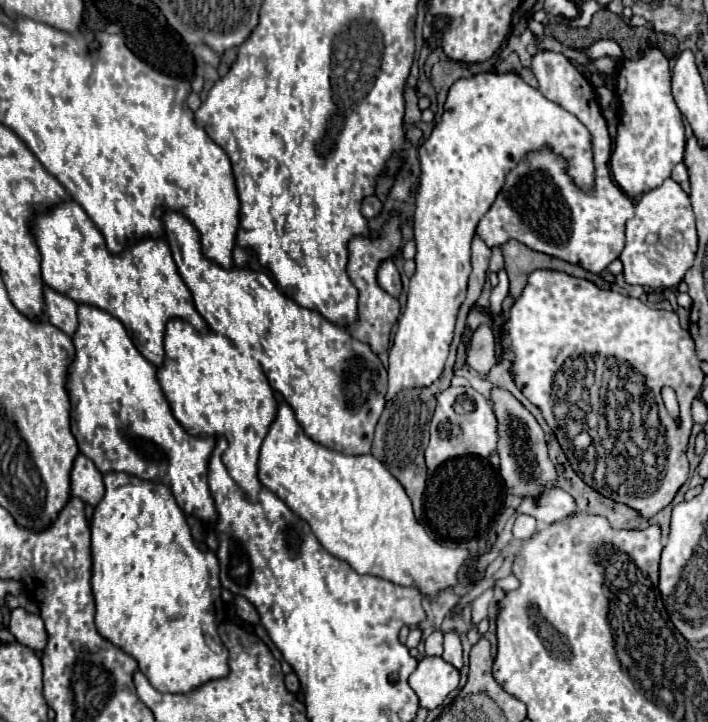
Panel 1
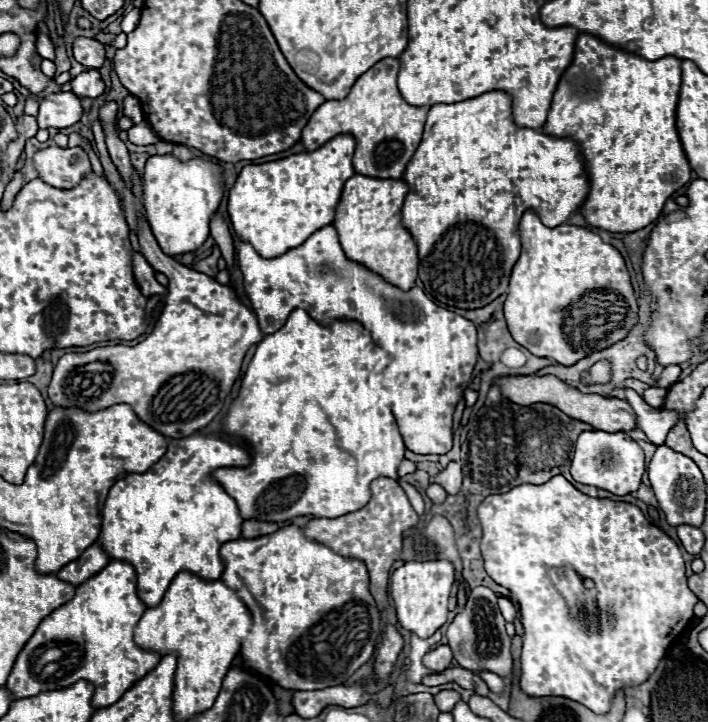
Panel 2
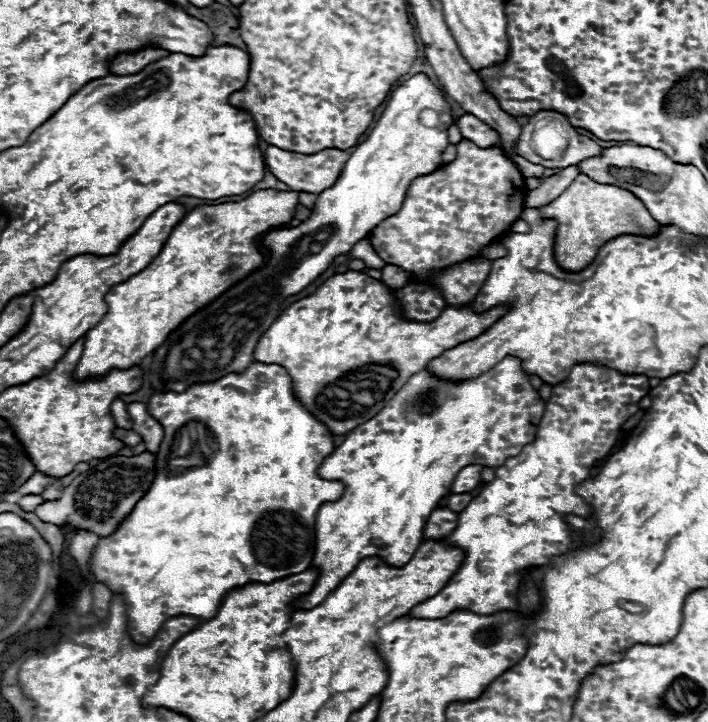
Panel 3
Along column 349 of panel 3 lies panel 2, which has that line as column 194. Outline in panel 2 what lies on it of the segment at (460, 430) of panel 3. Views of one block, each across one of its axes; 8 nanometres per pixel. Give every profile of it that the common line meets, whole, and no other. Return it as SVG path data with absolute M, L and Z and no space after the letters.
M192 434L188 438L172 440L168 452L144 474L128 474L124 480L118 480L106 498L102 508L102 526L96 538L96 544L102 544L102 550L112 560L126 560L134 564L138 572L138 598L146 608L154 608L160 604L168 584L178 572L192 572L204 580L218 580L222 576L224 564L220 560L220 546L230 540L240 538L242 518L238 514L238 506L234 498L230 498L224 488L212 480L212 472L216 468L230 466L248 466L250 454L244 446L230 442L222 434Z

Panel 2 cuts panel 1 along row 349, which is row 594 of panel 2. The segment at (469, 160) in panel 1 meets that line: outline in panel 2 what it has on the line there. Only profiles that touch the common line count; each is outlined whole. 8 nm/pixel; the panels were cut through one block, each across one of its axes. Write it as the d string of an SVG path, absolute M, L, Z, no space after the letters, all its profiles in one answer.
M426 560L426 562L406 562L396 568L390 576L390 596L394 600L396 616L402 628L414 632L420 638L432 636L448 616L448 596L454 584L456 568L448 560Z

